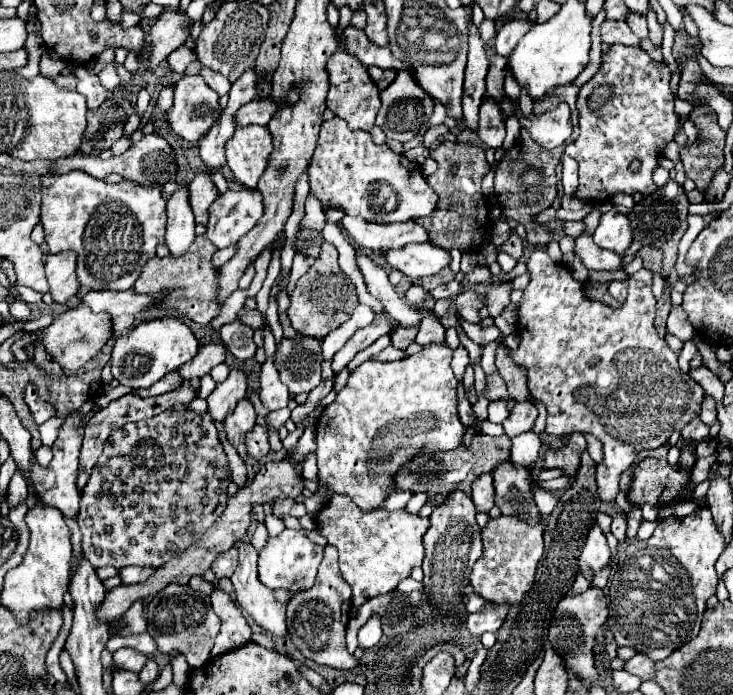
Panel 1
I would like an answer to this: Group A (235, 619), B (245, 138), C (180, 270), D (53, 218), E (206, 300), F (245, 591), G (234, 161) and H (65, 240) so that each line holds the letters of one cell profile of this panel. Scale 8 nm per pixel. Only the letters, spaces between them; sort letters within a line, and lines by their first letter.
A
B G
C E
D H
F

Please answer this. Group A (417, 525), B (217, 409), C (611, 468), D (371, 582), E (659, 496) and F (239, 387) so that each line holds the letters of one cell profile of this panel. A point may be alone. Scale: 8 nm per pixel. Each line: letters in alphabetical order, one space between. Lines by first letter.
A D
B F
C
E

